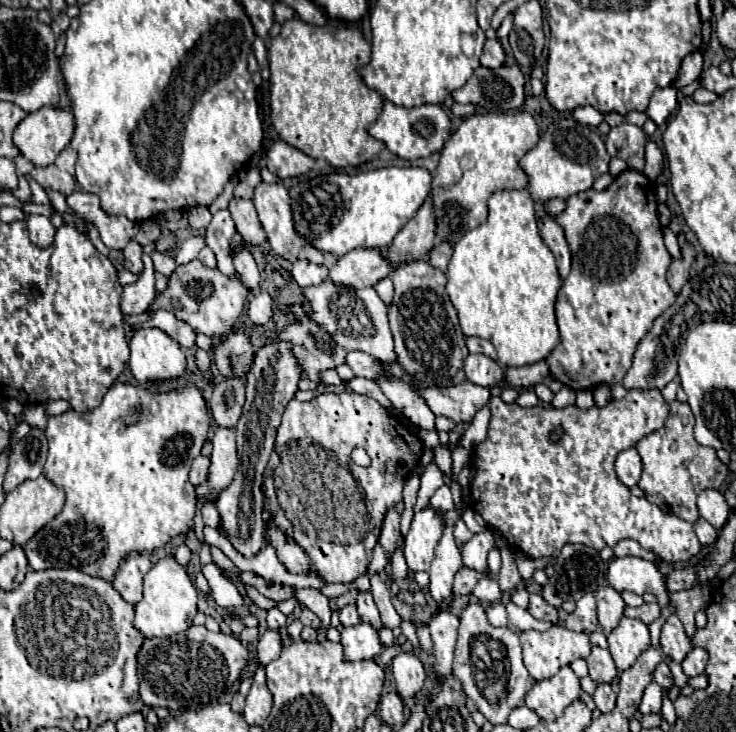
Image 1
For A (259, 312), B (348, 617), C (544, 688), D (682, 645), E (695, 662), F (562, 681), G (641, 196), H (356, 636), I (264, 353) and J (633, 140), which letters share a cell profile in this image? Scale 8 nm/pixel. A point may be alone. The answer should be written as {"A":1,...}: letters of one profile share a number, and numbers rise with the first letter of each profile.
{"A":1,"B":2,"C":3,"D":4,"E":5,"F":3,"G":6,"H":7,"I":8,"J":9}

